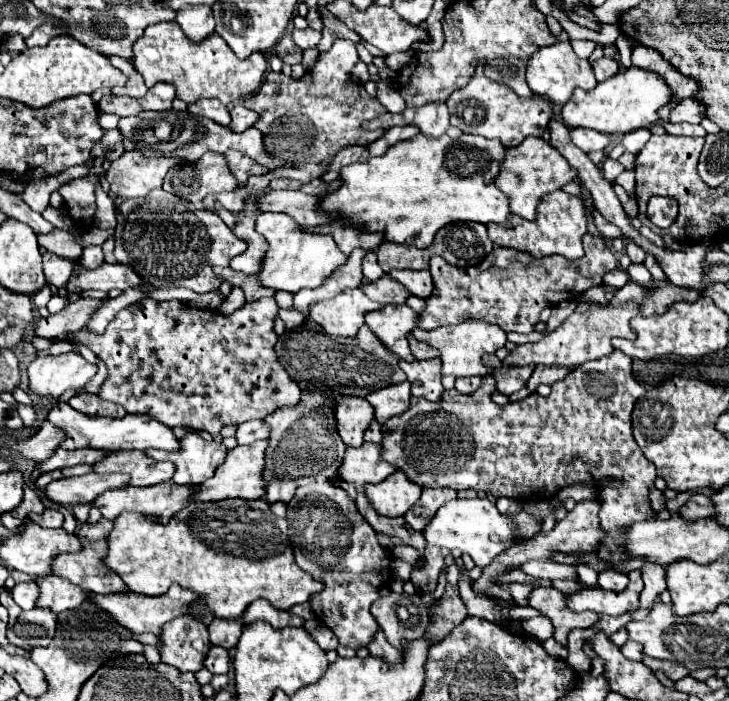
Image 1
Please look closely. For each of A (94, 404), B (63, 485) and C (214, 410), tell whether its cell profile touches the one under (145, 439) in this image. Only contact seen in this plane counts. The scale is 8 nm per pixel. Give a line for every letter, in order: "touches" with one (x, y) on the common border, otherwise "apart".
A: touches (93, 416)
B: apart
C: touches (152, 417)

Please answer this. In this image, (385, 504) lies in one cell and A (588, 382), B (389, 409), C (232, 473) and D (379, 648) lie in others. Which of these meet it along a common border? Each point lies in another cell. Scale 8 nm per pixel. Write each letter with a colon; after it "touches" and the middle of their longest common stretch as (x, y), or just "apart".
A: touches (409, 477)
B: apart
C: apart
D: apart

